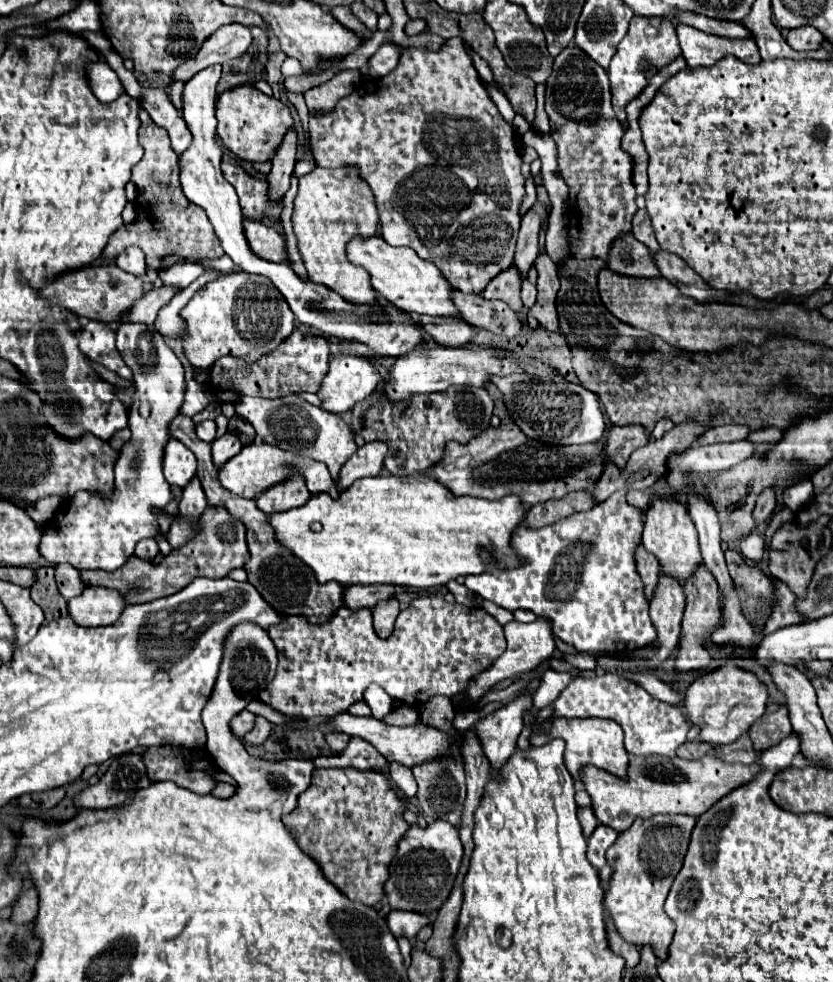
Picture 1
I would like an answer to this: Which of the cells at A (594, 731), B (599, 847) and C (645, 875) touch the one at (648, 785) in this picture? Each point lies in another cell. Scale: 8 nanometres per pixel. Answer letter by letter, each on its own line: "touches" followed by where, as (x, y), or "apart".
A: touches (605, 770)
B: touches (609, 827)
C: touches (657, 814)

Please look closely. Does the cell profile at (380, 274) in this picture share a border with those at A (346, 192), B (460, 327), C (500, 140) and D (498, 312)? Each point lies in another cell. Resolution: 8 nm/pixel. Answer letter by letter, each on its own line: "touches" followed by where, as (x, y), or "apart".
A: touches (362, 266)
B: touches (437, 316)
C: touches (421, 258)
D: touches (455, 305)

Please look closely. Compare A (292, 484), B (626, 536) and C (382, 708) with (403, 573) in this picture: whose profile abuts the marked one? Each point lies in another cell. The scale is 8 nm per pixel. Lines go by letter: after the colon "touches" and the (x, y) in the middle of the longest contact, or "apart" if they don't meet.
A: touches (291, 508)
B: touches (515, 551)
C: apart

